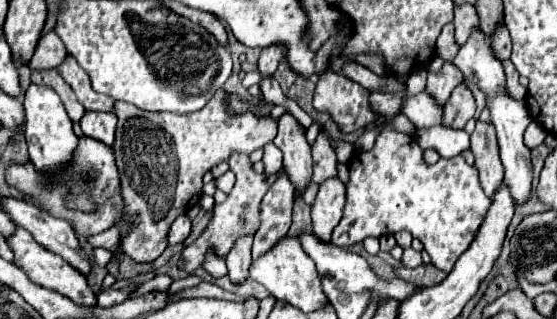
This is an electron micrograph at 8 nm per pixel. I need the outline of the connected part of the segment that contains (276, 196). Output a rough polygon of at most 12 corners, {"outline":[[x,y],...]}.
{"outline":[[285,171],[261,201],[253,259],[291,227],[295,189]]}

